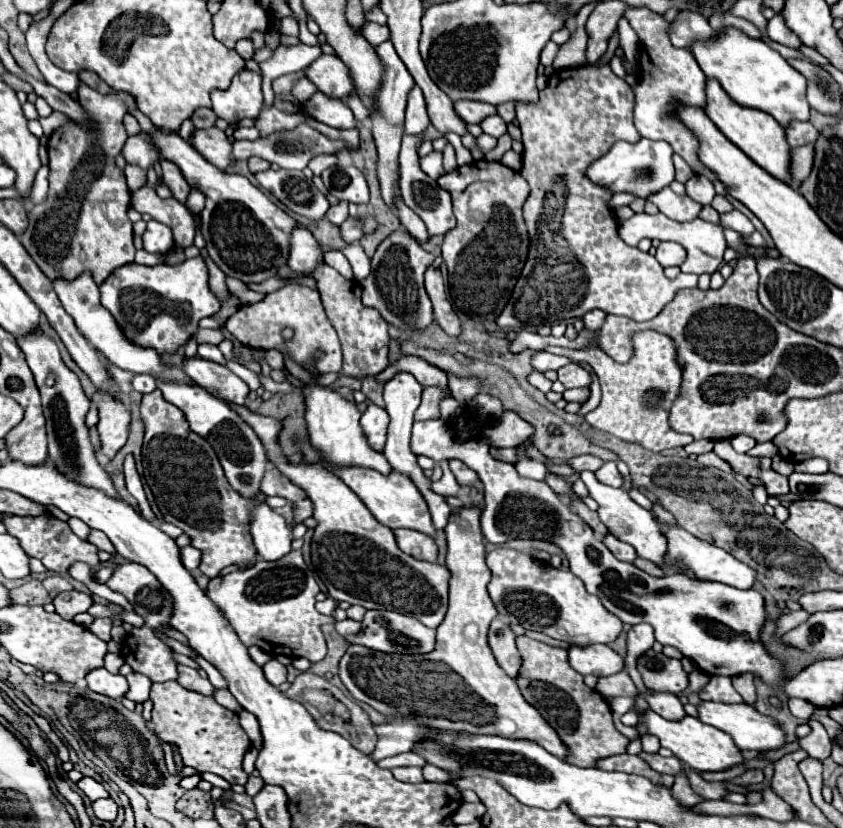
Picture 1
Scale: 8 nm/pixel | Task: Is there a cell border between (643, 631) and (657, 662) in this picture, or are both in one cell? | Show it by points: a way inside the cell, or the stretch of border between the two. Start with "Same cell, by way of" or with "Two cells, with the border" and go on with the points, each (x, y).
Two cells, with the border (648, 691), (647, 686), (642, 682), (642, 677), (636, 668), (636, 664), (639, 657), (642, 657), (647, 651), (652, 649)

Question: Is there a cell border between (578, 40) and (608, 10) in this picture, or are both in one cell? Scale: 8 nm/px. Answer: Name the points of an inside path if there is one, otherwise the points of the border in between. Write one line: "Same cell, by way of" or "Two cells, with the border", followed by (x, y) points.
Two cells, with the border (586, 64), (586, 52), (588, 47), (588, 33), (586, 32), (586, 24), (589, 15), (591, 15), (593, 9), (595, 9), (596, 4)

